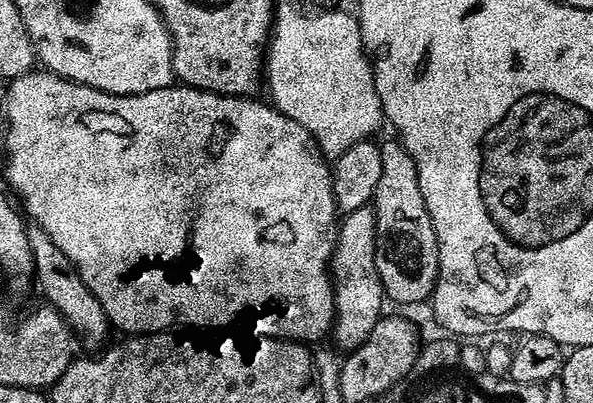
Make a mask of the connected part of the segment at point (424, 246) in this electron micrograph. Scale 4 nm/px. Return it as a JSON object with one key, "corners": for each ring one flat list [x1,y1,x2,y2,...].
{"corners":[[390,138,381,144,383,171,371,207,377,223,377,249,375,266,379,270,385,295,397,306,428,301,433,295,439,274,439,246,435,238,435,226,431,214,427,214,427,202,419,190,419,174,411,154,401,141]]}

